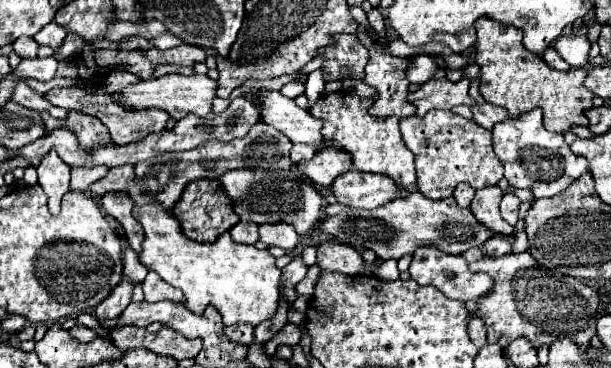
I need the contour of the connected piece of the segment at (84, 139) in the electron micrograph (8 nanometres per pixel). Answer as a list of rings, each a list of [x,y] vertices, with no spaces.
[[[42,111],[40,117],[46,127],[46,133],[54,129],[70,129],[78,139],[78,145],[88,153],[92,153],[92,149],[96,149],[98,145],[114,145],[106,125],[98,117],[88,117],[86,113],[78,111],[68,111],[66,119],[56,119],[46,111]]]

